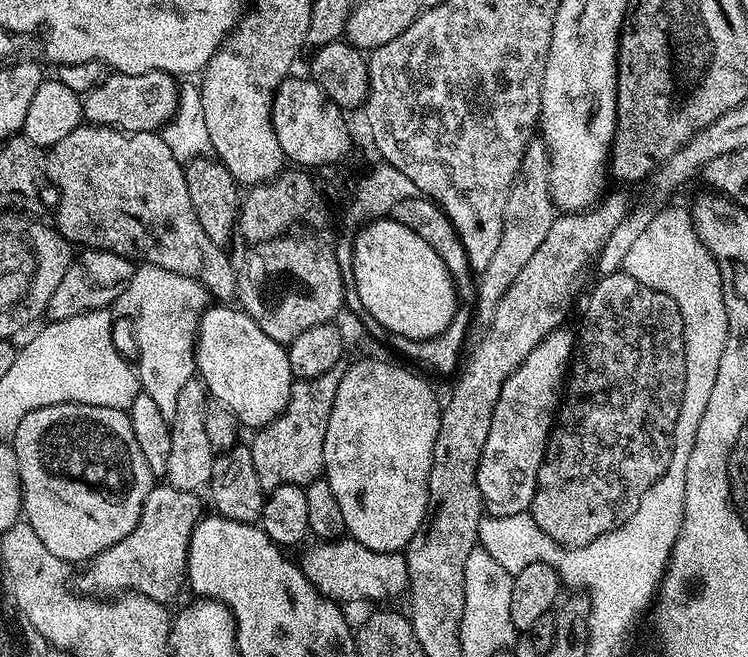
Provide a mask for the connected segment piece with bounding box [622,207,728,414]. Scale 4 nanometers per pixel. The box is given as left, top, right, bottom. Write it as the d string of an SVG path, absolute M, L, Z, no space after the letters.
M687 207L684 208L664 208L655 213L650 222L650 226L646 226L646 230L642 230L642 235L636 239L630 246L630 250L626 253L624 259L623 272L630 278L638 278L638 282L642 282L642 286L650 286L654 290L658 290L662 294L666 294L670 298L674 298L674 302L678 306L678 314L682 314L682 326L684 327L684 349L686 350L686 390L682 390L682 402L690 404L692 414L702 414L706 411L706 406L710 403L710 393L714 390L714 382L718 379L718 362L722 362L722 350L726 350L726 338L728 337L728 319L726 318L726 302L722 294L722 274L718 270L718 262L710 254L710 250L706 250L704 243L698 238L696 227L692 225L692 213Z

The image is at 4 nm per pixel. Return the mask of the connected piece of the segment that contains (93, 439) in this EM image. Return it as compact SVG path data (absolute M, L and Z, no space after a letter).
M59 404L46 406L26 414L18 422L10 447L16 456L20 471L22 512L26 522L42 538L42 546L58 558L75 562L91 561L102 550L114 546L138 522L146 494L154 487L154 477L130 426L127 411L106 406Z

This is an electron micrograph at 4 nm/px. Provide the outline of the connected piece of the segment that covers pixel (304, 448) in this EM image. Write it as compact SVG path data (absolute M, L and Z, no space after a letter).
M335 367L326 370L326 374L318 374L318 378L296 380L284 413L253 435L256 437L250 440L250 447L254 454L254 470L258 470L258 482L262 482L265 493L274 491L278 486L307 486L310 482L321 479L326 426L330 422L330 410L334 406L334 394L338 394L341 375L341 369Z

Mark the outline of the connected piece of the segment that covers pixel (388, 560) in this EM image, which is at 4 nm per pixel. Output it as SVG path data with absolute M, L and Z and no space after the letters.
M341 538L335 542L316 542L313 548L304 552L304 557L299 557L300 568L306 578L328 600L345 602L344 600L392 600L409 591L408 562L399 552L379 552L362 546L362 542L351 538Z

